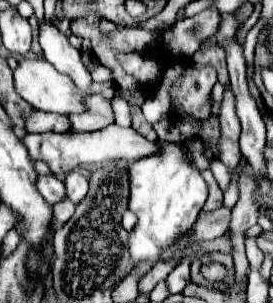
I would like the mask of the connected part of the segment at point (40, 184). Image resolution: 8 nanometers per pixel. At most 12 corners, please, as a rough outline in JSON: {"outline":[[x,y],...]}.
{"outline":[[55,175],[39,177],[37,189],[51,205],[67,197]]}

